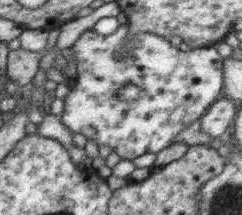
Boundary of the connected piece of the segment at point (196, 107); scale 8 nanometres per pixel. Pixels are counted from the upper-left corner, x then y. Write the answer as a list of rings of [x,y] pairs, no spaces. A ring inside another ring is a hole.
[[[127,24],[120,27],[109,36],[97,34],[94,29],[86,30],[71,47],[76,56],[78,83],[75,92],[71,91],[65,99],[65,108],[60,116],[64,126],[71,132],[84,134],[87,139],[96,144],[108,145],[122,159],[134,160],[146,152],[157,154],[172,144],[173,138],[184,128],[196,120],[200,120],[208,108],[219,100],[223,90],[223,61],[218,52],[210,47],[192,49],[190,52],[181,52],[179,48],[171,46],[168,39],[158,35],[143,35],[139,37],[133,51],[126,47],[129,36]],[[128,84],[139,86],[145,95],[132,101],[122,101],[119,92]]]

